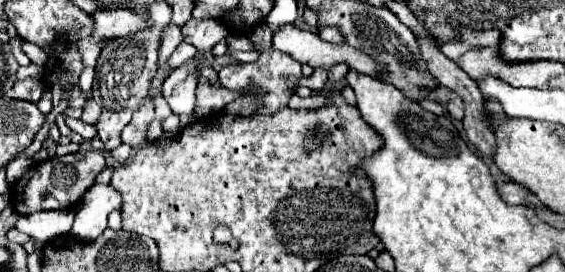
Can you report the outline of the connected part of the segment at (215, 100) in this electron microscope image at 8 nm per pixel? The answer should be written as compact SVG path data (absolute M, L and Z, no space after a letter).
M199 81L199 87L197 87L197 117L209 117L213 113L219 113L223 111L225 105L229 105L231 101L239 99L241 93L235 93L235 91L229 91L225 87L219 87L219 89L213 89L207 81Z

